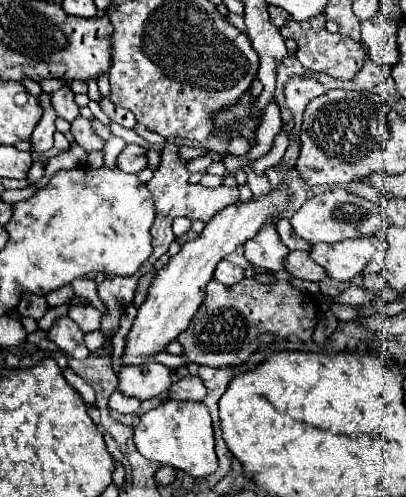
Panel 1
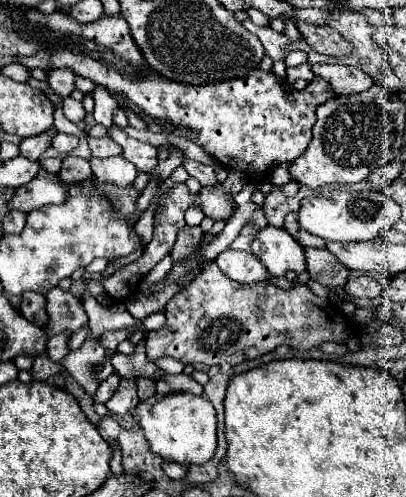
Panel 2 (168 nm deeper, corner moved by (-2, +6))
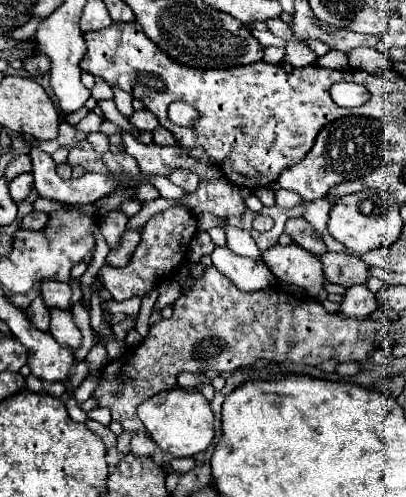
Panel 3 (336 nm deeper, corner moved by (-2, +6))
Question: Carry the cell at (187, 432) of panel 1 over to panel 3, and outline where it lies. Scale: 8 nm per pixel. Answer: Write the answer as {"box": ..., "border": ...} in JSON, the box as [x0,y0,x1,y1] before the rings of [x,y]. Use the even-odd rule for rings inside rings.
{"box":[137,387,215,457],"border":[[[175,387],[167,393],[157,393],[137,407],[137,415],[149,431],[151,439],[173,457],[193,457],[205,451],[215,437],[211,405],[197,389]]]}

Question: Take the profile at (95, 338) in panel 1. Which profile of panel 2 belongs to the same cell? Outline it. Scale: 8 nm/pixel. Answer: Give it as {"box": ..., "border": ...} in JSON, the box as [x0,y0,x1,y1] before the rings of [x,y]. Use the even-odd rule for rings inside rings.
{"box":[153,357,183,373],"border":[[[161,357],[161,359],[157,359],[157,361],[153,361],[159,369],[163,369],[165,373],[183,373],[183,363],[179,363],[179,361],[175,361],[173,357]]]}

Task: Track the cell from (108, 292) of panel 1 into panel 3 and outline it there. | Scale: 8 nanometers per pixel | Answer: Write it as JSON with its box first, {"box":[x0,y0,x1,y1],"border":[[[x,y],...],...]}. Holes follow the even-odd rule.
{"box":[99,207,198,301],"border":[[[171,207],[167,211],[161,211],[153,215],[141,229],[141,241],[137,245],[137,251],[133,253],[133,259],[127,267],[111,267],[103,265],[99,269],[101,285],[111,293],[115,301],[125,301],[137,295],[147,295],[151,289],[157,287],[159,281],[167,279],[177,267],[183,265],[185,255],[189,251],[189,243],[198,232],[196,219],[191,211],[187,215],[185,207]]]}

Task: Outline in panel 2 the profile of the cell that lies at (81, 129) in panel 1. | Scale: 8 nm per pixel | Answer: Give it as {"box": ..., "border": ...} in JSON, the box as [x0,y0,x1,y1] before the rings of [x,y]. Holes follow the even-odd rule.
{"box":[89,137,121,159],"border":[[[89,137],[89,147],[91,147],[93,157],[99,157],[99,159],[121,155],[119,145],[117,145],[111,137],[101,137],[101,139],[97,139],[97,137]]]}

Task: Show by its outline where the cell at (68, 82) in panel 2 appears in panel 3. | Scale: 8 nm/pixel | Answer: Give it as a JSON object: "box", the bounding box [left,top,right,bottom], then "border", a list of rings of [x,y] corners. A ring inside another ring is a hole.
{"box":[23,53,51,77],"border":[[[37,53],[37,55],[31,55],[23,61],[23,69],[31,75],[31,77],[39,77],[39,75],[45,75],[49,73],[49,65],[51,61],[43,55],[43,53]]]}

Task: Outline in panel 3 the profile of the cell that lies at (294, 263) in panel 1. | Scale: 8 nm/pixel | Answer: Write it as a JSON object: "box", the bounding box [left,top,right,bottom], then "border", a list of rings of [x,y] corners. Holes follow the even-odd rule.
{"box":[321,253,369,287],"border":[[[325,253],[321,257],[323,273],[329,283],[339,283],[343,287],[361,285],[369,279],[369,265],[351,253]]]}

